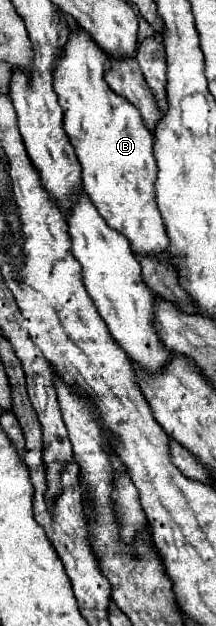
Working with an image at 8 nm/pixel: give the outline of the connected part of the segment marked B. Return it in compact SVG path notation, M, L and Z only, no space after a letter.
M79 25L69 27L69 39L63 45L63 51L59 53L55 61L53 71L53 87L59 97L59 105L63 107L63 125L65 133L71 139L71 145L75 147L77 159L81 163L81 181L83 191L91 197L93 205L101 213L101 217L107 221L109 227L117 229L131 241L131 249L141 255L157 255L169 261L169 255L165 255L167 247L167 235L163 227L163 219L157 207L155 199L155 181L157 181L157 163L153 155L153 135L145 129L139 111L125 99L121 99L117 93L113 93L105 81L105 69L109 69L109 57L105 51L93 41L93 37L81 29Z

